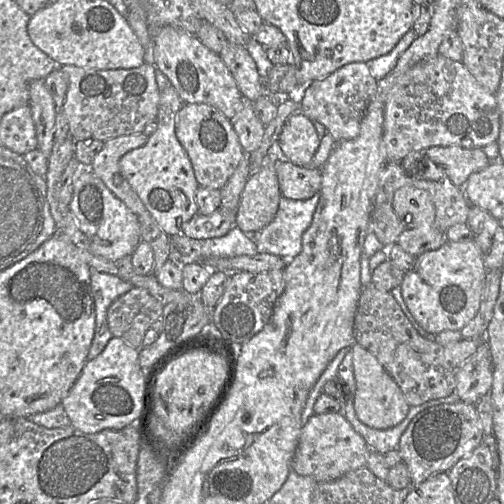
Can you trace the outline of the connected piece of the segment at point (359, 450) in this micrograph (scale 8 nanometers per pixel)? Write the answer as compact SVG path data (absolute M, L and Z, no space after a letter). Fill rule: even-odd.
M343 413L314 414L302 426L291 470L301 476L310 476L317 483L333 481L348 472L365 467L369 450L371 449L365 440L354 430Z

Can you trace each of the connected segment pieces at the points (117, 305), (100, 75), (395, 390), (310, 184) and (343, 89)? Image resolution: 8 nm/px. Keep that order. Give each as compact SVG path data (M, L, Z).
M133 287L130 291L118 297L108 308L107 320L113 337L123 339L130 346L139 350L142 340L152 324L163 315L164 306L146 289Z
M143 64L138 68L98 70L78 66L59 66L68 76L65 101L59 108L69 124L70 137L75 141L107 140L139 134L145 126L156 121L160 90L155 77L155 66Z
M354 343L351 352L356 383L354 409L357 418L366 426L379 430L389 429L401 423L406 418L410 406L399 386L378 360L360 344Z
M274 157L281 196L293 200L306 200L320 192L321 168L298 166L283 157Z
M352 62L306 85L298 97L299 112L324 125L336 143L351 140L358 136L361 120L377 90L378 80L371 75L367 63Z

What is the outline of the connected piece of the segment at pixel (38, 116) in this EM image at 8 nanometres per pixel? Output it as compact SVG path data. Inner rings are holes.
M44 81L30 85L29 106L36 129L37 148L49 157L54 147L57 106Z

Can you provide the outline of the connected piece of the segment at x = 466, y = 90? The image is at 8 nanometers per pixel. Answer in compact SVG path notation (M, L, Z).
M437 54L398 77L389 91L382 145L387 162L400 162L409 153L432 146L483 148L497 141L499 130L495 95L479 84L462 62Z

